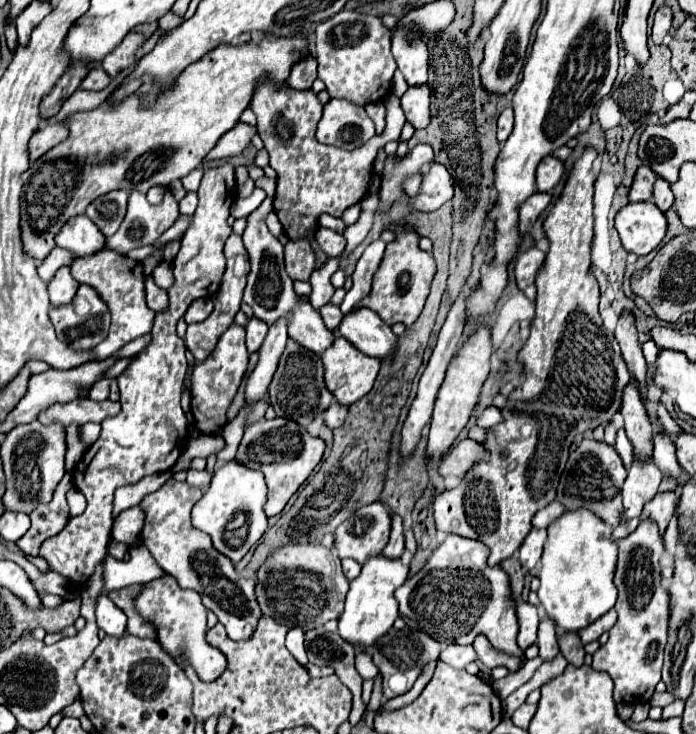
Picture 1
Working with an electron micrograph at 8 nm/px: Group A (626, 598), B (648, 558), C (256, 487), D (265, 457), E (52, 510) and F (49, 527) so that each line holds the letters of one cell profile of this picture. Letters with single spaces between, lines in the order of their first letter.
A B
C
D
E F

